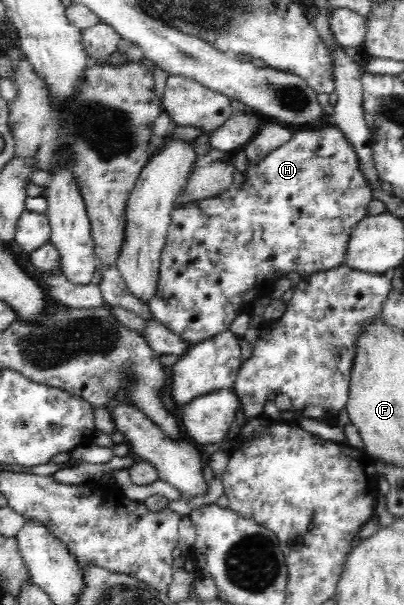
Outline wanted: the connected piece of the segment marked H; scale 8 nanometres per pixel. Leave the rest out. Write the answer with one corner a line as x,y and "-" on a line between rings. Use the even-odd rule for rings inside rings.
328,121
324,125
312,125
294,130
292,137
284,145
278,146
278,149
270,152
262,161
250,166
249,172
245,173
244,176
243,188
240,190
231,187
221,193
220,197
189,202
176,207
172,211
166,245
161,253
162,263
159,267
157,291
149,303
150,317
165,325
184,343
191,346
196,346
199,342
216,337
220,333
226,333
236,317
242,315
242,313
251,314
253,302
261,297
270,296
275,285
290,272
296,272
302,278
317,272
326,272
338,268
345,261
350,233
353,233
354,227
360,220
367,217
367,206
373,199
372,190
370,190
365,177
362,177
362,169
358,164
356,152
346,142
346,137
340,132
340,128

